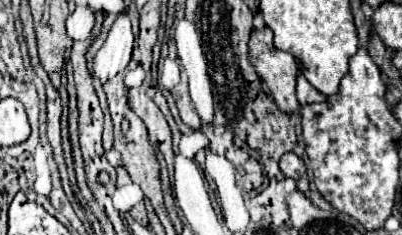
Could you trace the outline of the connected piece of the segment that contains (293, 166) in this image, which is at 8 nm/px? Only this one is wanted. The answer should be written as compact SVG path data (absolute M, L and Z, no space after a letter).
M293 152L283 154L279 166L281 166L281 172L283 172L287 178L299 180L301 176L305 176L305 164L303 164L303 160L301 160L297 154L293 154Z

